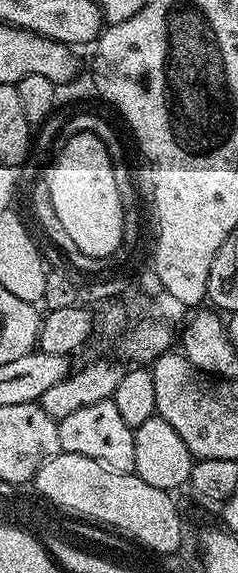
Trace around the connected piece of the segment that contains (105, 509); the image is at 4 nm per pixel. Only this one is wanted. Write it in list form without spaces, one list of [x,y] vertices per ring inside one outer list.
[[[61,451],[48,462],[40,466],[32,481],[44,499],[66,512],[75,512],[74,516],[98,526],[105,526],[123,537],[131,536],[138,544],[151,548],[159,554],[177,553],[182,547],[182,516],[178,513],[178,504],[171,493],[156,490],[156,486],[148,486],[144,478],[135,476],[133,472],[111,472],[99,460],[88,458],[84,454],[72,454]]]

